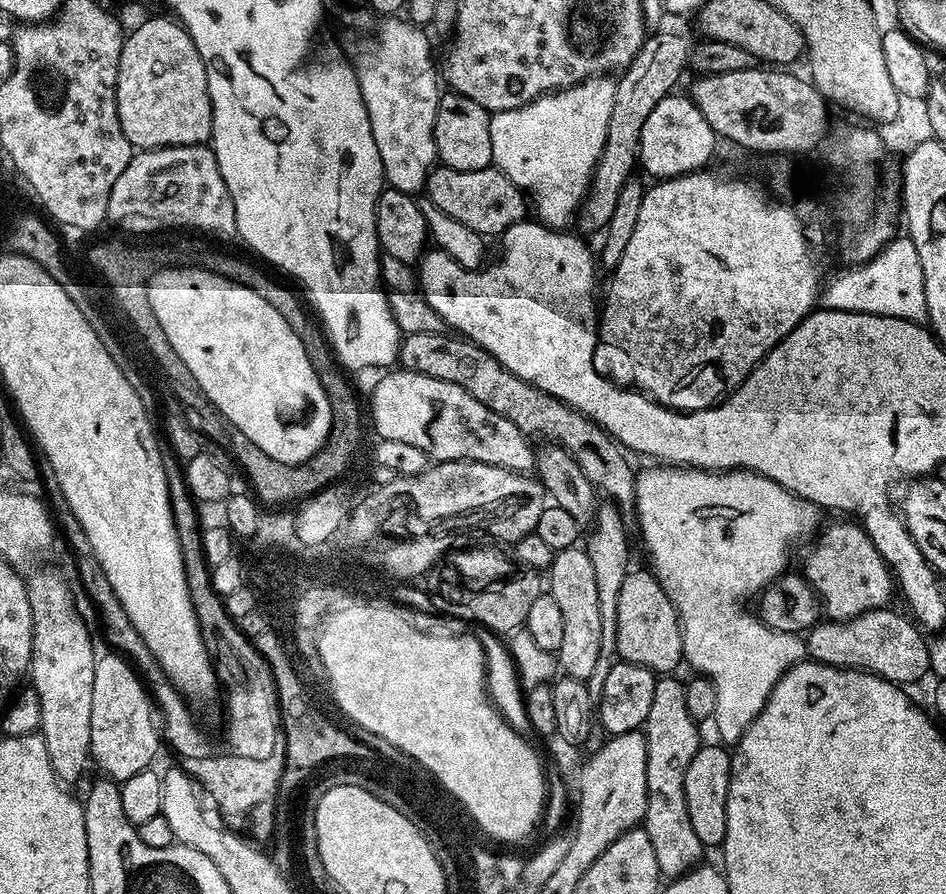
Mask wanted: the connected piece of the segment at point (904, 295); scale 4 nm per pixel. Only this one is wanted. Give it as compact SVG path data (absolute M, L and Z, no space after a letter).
M907 234L897 235L889 240L888 245L872 260L849 267L847 270L849 272L827 281L822 292L823 307L843 312L889 316L909 320L911 324L923 325L927 321L928 307L922 262L918 262L918 250L914 250L914 242Z

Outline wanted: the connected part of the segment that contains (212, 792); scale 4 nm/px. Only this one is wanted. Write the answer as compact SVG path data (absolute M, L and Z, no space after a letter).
M239 754L232 756L211 756L184 760L182 767L188 777L201 789L208 791L210 799L220 811L219 819L233 832L256 842L269 839L275 830L275 804L279 792L279 782L284 769L280 767L280 756L250 758Z

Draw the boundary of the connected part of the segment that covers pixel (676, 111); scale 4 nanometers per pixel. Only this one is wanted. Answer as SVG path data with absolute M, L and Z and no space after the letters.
M669 94L654 106L646 126L642 128L638 164L650 175L660 180L671 180L673 176L684 176L687 172L698 172L712 156L718 137L716 131L702 118L702 110L687 95Z

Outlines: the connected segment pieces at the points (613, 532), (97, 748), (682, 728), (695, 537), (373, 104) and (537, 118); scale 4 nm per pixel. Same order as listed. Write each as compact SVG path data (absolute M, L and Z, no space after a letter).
M615 506L597 507L596 521L591 524L586 543L586 551L590 562L594 565L594 582L598 589L598 615L602 621L602 650L598 654L598 666L594 666L594 674L590 674L587 686L594 698L602 694L602 686L606 683L606 674L610 674L610 666L617 659L616 623L618 622L618 594L622 591L622 582L626 582L630 571L628 563L632 560L632 552L628 549L628 528L624 525L625 517Z
M119 654L101 655L96 662L94 670L94 706L90 710L90 757L91 763L101 768L105 777L117 782L126 778L134 778L134 774L147 772L153 767L152 759L160 748L160 736L156 733L156 724L152 721L154 705L150 699L145 685L139 676L133 672L127 660Z
M664 674L659 677L654 686L654 702L650 705L650 714L646 714L646 722L642 729L646 744L646 790L648 801L646 802L646 814L642 821L645 834L650 838L650 844L654 846L654 858L658 858L660 875L664 878L683 876L692 871L701 863L700 855L706 852L702 842L698 842L698 834L694 834L694 826L690 826L690 810L686 810L686 768L694 759L694 754L702 747L698 721L692 717L690 710L686 710L685 681L675 680L672 674Z
M652 467L656 468L636 472L634 517L640 523L640 536L652 559L651 571L676 607L681 629L687 630L684 632L684 660L690 667L697 668L701 677L711 680L714 690L718 690L714 717L716 732L725 745L735 746L766 706L785 670L794 667L806 656L805 641L797 633L775 632L753 613L751 616L744 609L744 603L751 596L752 599L759 597L769 582L785 572L789 567L788 551L795 540L807 541L815 537L822 524L822 510L814 502L794 495L778 486L778 482L757 472Z
M388 18L381 24L373 40L360 40L346 52L356 71L362 102L366 102L385 181L403 192L419 194L425 191L428 173L438 164L434 122L442 95L442 76L437 61L432 61L432 44L423 27L404 18Z
M604 74L593 75L571 88L561 88L559 92L549 92L547 96L531 100L521 108L495 113L490 122L492 164L506 174L516 188L530 197L531 207L532 204L536 207L535 215L557 230L568 226L571 220L573 223L579 213L580 205L588 195L588 185L592 183L592 172L604 149L616 93L616 80L608 78Z

